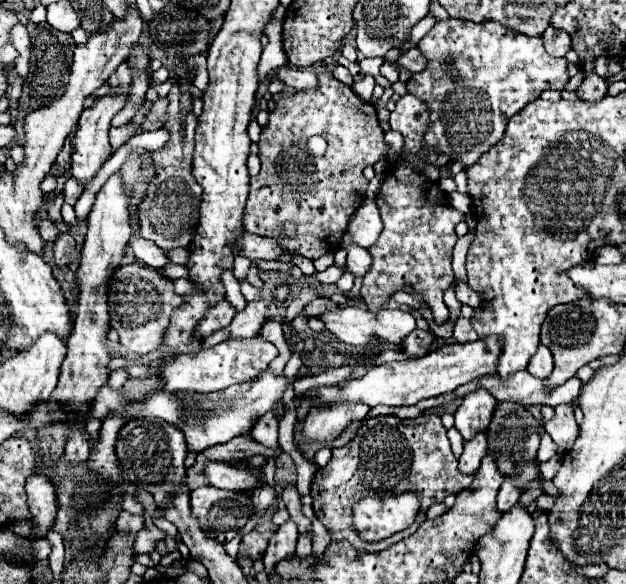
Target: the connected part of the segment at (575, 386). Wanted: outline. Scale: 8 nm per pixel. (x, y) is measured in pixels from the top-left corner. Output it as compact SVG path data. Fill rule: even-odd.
M528 371L514 373L508 383L504 383L498 375L490 375L480 379L480 387L492 391L492 395L498 401L514 401L522 405L560 405L560 403L570 403L578 397L582 381L578 377L568 379L564 385L558 385L556 389L548 389L544 385L544 379L534 377Z

